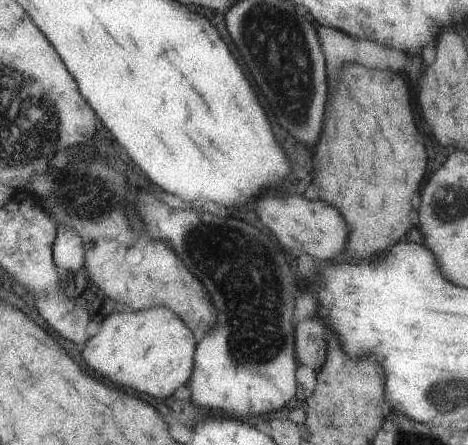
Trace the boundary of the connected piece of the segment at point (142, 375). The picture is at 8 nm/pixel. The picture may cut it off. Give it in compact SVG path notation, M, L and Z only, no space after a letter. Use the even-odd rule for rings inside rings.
M154 306L135 312L121 307L115 314L106 316L101 326L101 332L87 342L83 352L83 358L91 362L91 368L99 374L111 376L113 382L137 390L141 386L139 392L157 398L167 398L180 386L189 385L198 343L195 332L175 310Z

